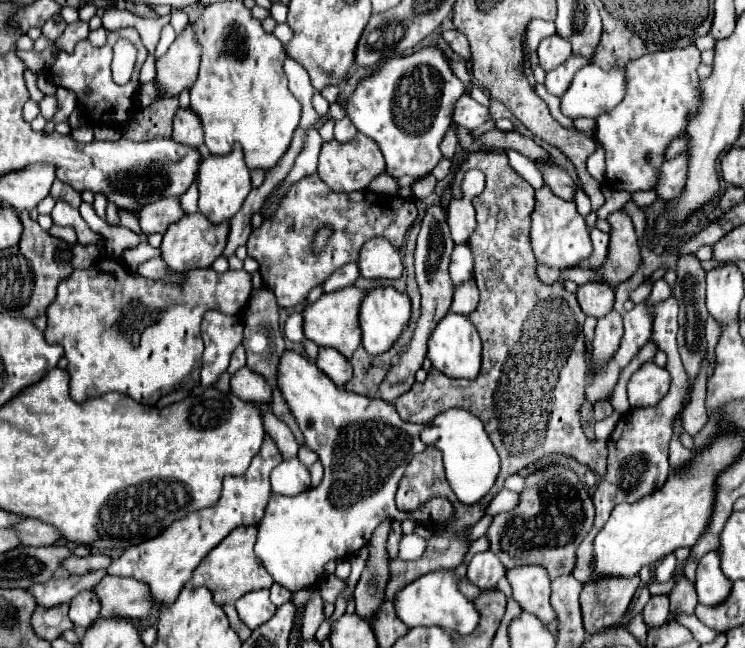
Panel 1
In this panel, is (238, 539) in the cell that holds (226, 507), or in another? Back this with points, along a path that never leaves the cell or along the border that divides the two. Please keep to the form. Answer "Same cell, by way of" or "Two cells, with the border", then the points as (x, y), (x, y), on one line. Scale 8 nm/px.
Two cells, with the border (190, 583), (192, 573), (201, 563), (201, 560), (209, 552), (212, 552), (215, 546), (220, 544), (235, 528), (241, 526), (258, 527)

